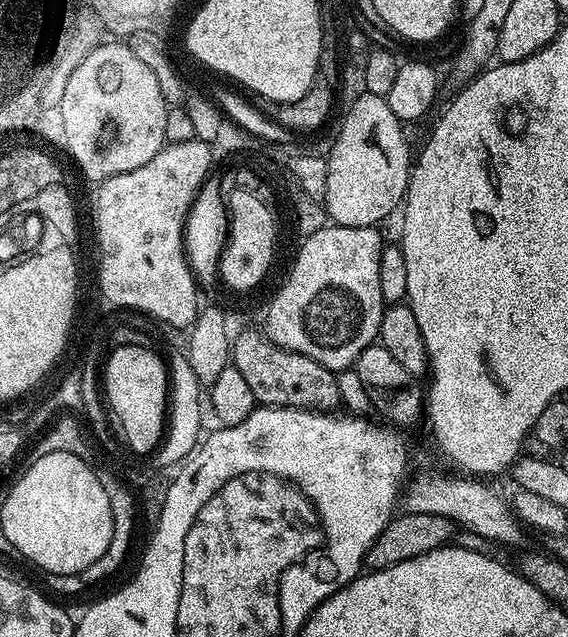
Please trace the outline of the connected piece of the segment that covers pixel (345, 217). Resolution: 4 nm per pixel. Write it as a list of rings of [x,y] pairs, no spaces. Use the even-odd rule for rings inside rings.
[[[365,92],[356,102],[347,105],[344,121],[335,133],[336,141],[327,158],[326,194],[324,208],[327,219],[342,228],[371,228],[379,225],[392,211],[401,207],[408,190],[408,178],[412,175],[413,153],[404,137],[402,121],[390,110],[387,99]]]

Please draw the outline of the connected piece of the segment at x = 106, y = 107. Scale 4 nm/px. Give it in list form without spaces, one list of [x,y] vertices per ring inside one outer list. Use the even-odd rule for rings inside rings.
[[[102,44],[84,52],[84,57],[66,82],[60,106],[64,116],[63,129],[68,132],[68,145],[72,146],[72,152],[76,152],[76,160],[84,164],[88,176],[108,176],[110,172],[118,175],[138,170],[138,166],[146,166],[146,162],[150,162],[150,158],[154,158],[166,143],[164,135],[169,105],[164,103],[153,71],[141,59],[129,54],[110,56]]]

